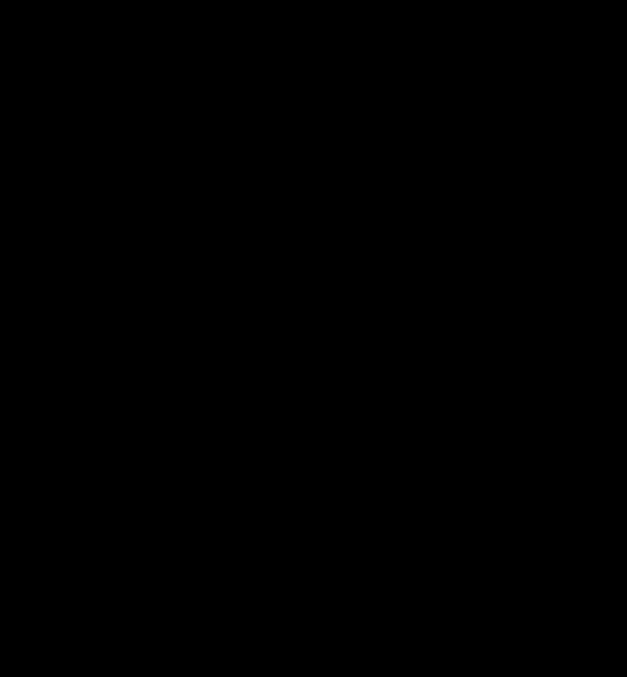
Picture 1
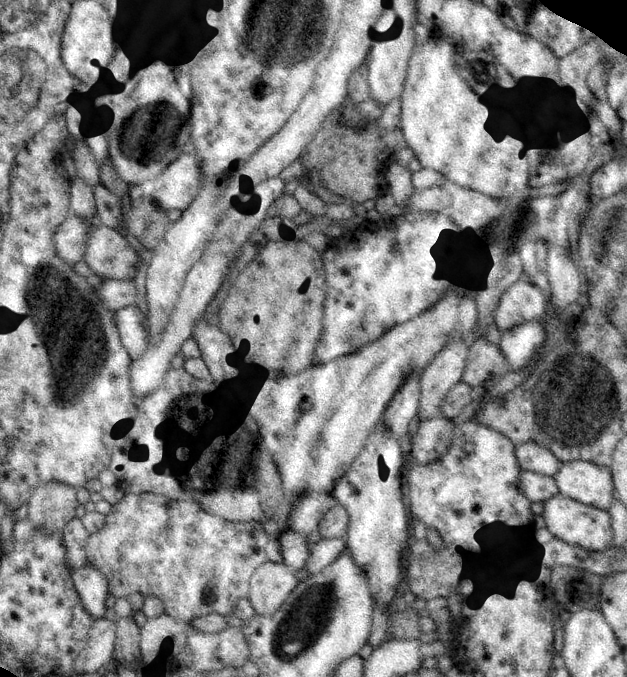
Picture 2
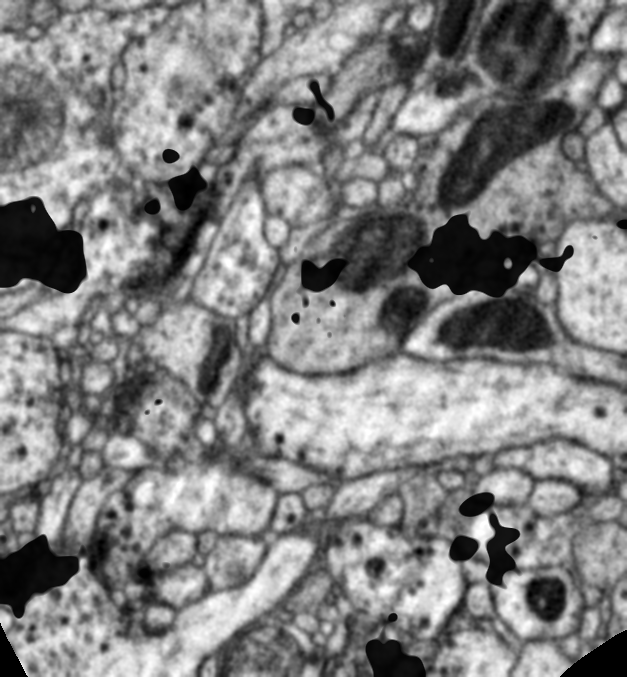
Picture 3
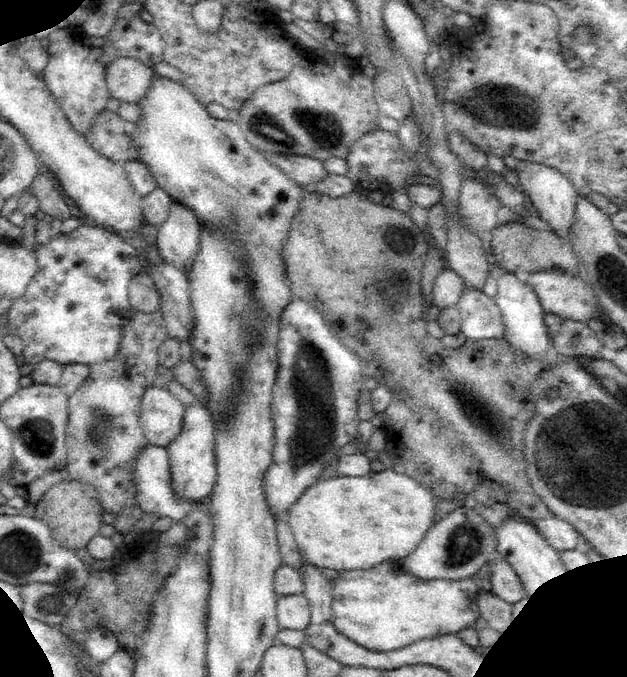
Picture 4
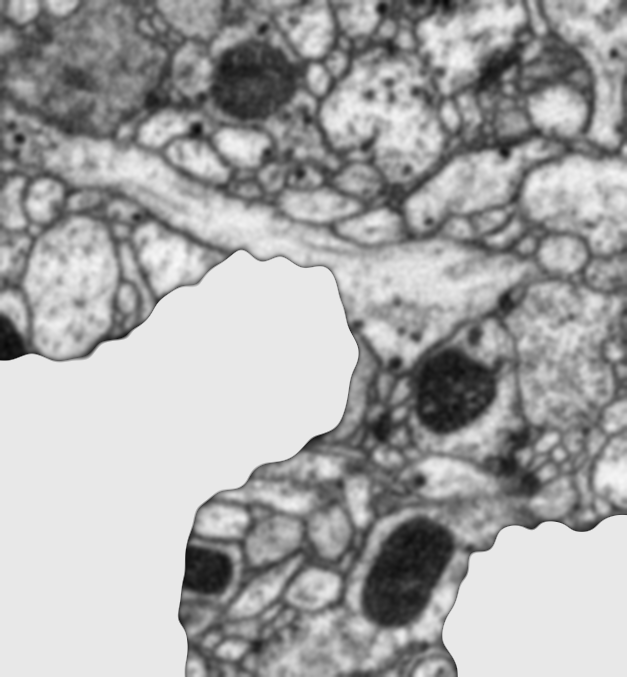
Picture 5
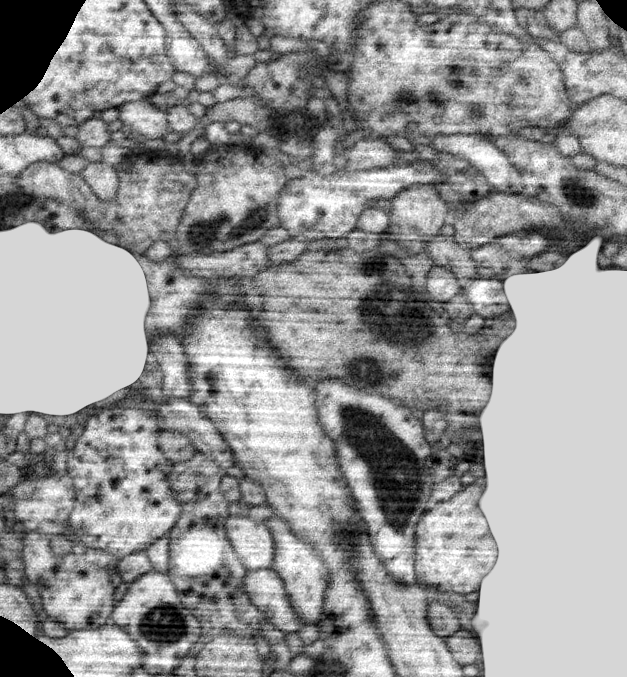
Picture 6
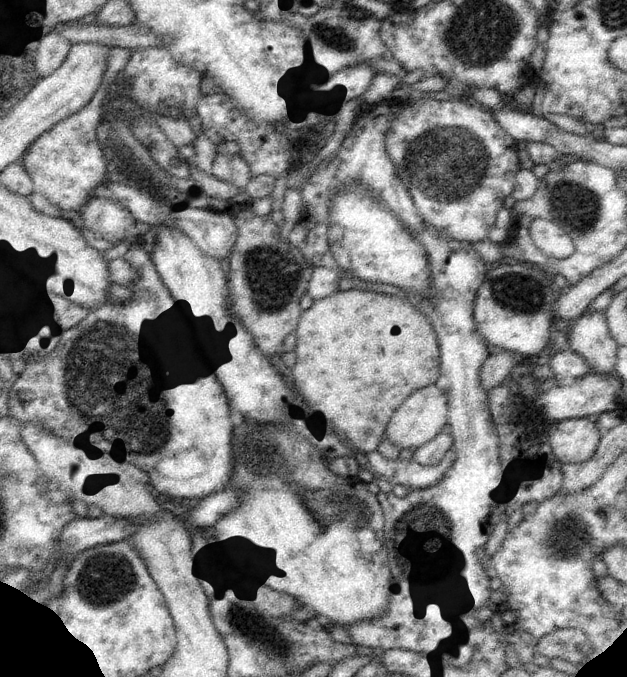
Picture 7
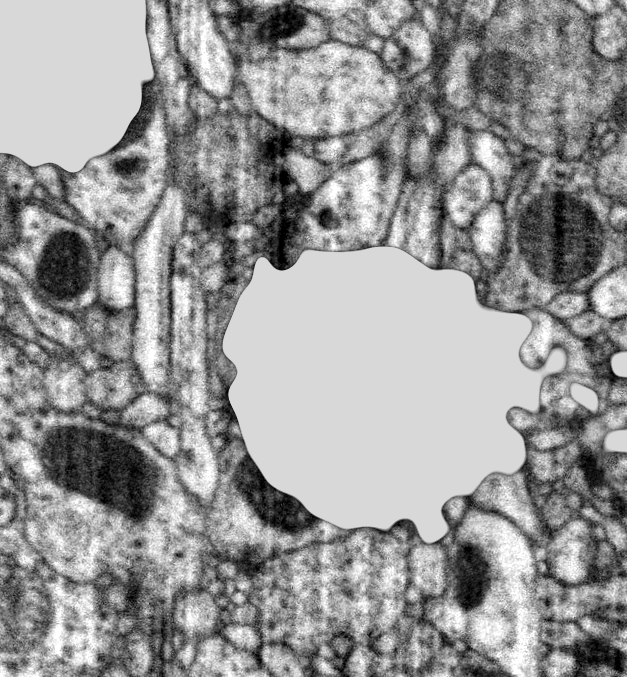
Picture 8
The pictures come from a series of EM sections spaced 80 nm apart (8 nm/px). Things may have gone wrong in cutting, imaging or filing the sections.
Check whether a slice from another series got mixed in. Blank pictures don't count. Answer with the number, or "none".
7

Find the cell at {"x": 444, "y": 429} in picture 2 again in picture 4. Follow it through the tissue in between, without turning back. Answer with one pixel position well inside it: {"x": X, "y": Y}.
{"x": 145, "y": 297}

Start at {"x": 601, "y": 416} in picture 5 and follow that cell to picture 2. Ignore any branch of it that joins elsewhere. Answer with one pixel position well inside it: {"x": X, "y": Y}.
{"x": 90, "y": 581}

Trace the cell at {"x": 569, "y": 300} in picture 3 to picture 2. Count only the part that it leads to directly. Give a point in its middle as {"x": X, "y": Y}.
{"x": 454, "y": 134}

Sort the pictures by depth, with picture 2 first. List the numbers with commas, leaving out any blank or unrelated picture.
2, 8, 5, 4, 6, 3

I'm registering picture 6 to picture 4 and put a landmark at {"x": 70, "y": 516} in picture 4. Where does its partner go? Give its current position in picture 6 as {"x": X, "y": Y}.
{"x": 228, "y": 674}

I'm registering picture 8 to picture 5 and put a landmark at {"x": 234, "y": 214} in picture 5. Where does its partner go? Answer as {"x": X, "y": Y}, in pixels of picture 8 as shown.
{"x": 426, "y": 242}

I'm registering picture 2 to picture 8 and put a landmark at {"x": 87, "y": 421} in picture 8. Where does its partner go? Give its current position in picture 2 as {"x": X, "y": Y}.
{"x": 82, "y": 272}

